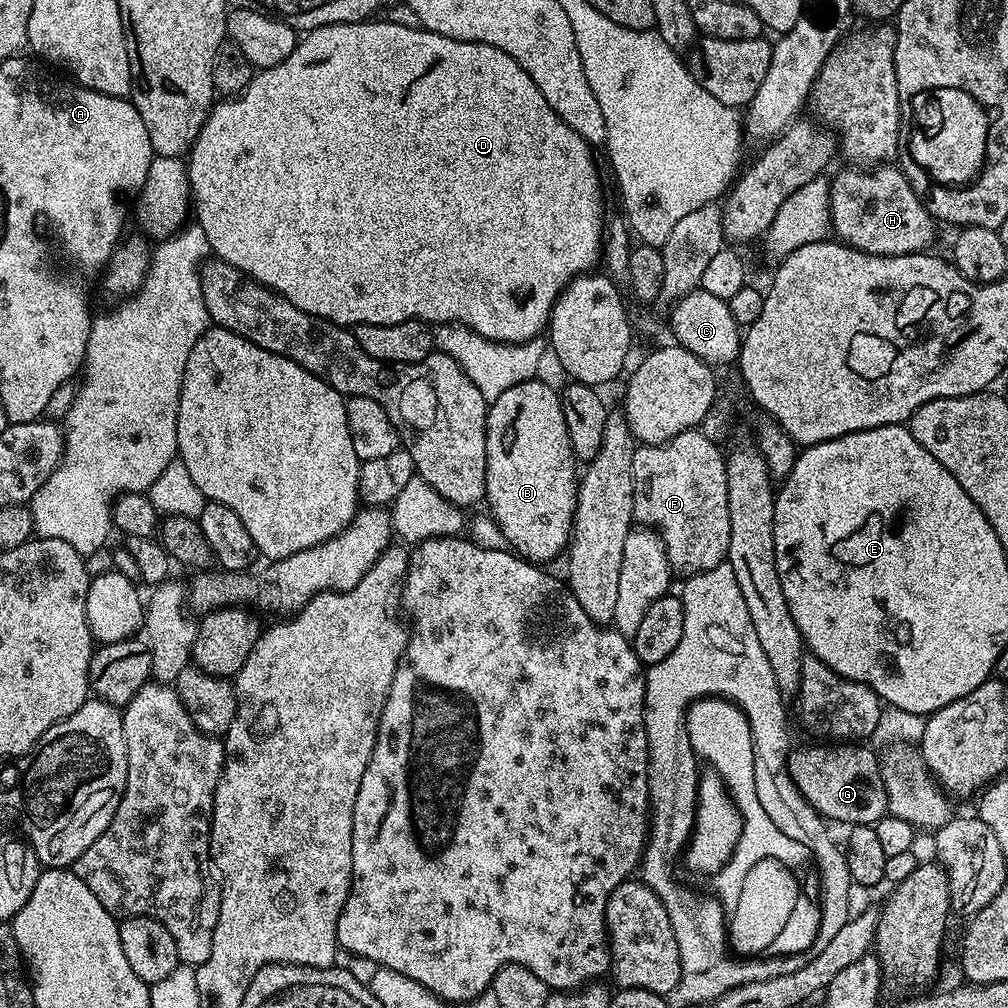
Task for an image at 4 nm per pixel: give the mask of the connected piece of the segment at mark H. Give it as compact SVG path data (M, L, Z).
M848 166L845 169L845 172L831 177L828 189L828 218L837 241L860 252L869 252L871 256L905 256L911 252L931 249L938 227L937 221L928 213L924 201L910 186L899 167L872 166L865 170L860 166Z

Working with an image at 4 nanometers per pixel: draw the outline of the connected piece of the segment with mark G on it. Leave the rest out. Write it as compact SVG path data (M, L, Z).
M850 742L814 746L816 747L806 749L795 747L788 755L786 772L803 798L822 818L844 822L847 826L872 826L887 815L884 784L880 780L879 759L875 751Z

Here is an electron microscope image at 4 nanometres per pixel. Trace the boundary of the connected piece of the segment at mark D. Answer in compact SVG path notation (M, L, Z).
M367 25L367 26L322 26L303 33L302 39L296 48L278 66L257 71L252 81L246 86L246 90L238 96L224 98L208 113L208 120L202 126L198 138L192 143L192 151L187 153L186 165L191 188L191 203L194 205L195 223L202 226L206 234L211 255L217 260L225 260L230 266L234 266L239 272L244 272L252 280L265 284L267 288L284 296L298 310L306 310L306 314L317 316L323 320L329 320L331 324L341 326L355 326L357 324L397 324L407 320L423 320L433 325L455 325L459 322L463 327L471 328L482 338L496 340L499 344L524 344L527 340L537 339L547 329L548 317L552 315L552 307L556 299L562 294L562 290L575 276L583 276L595 264L602 260L602 245L606 235L606 215L604 216L604 188L600 185L600 172L596 169L596 160L592 157L593 145L587 144L542 98L542 90L534 86L534 78L510 58L502 50L498 50L489 44L478 42L462 42L454 38L446 38L442 34L434 34L422 27L410 26Z

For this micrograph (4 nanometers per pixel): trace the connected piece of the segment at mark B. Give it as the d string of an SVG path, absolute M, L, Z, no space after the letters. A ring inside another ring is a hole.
M533 378L526 382L518 382L510 386L510 390L498 394L498 398L488 405L488 421L486 422L486 486L484 487L484 500L488 504L487 511L493 520L501 528L502 534L507 540L507 547L516 555L537 565L547 565L547 560L552 560L556 555L567 549L572 539L572 521L576 519L576 489L578 487L578 461L572 454L570 446L570 434L566 431L566 418L562 415L562 402L560 392L552 389L541 378Z

